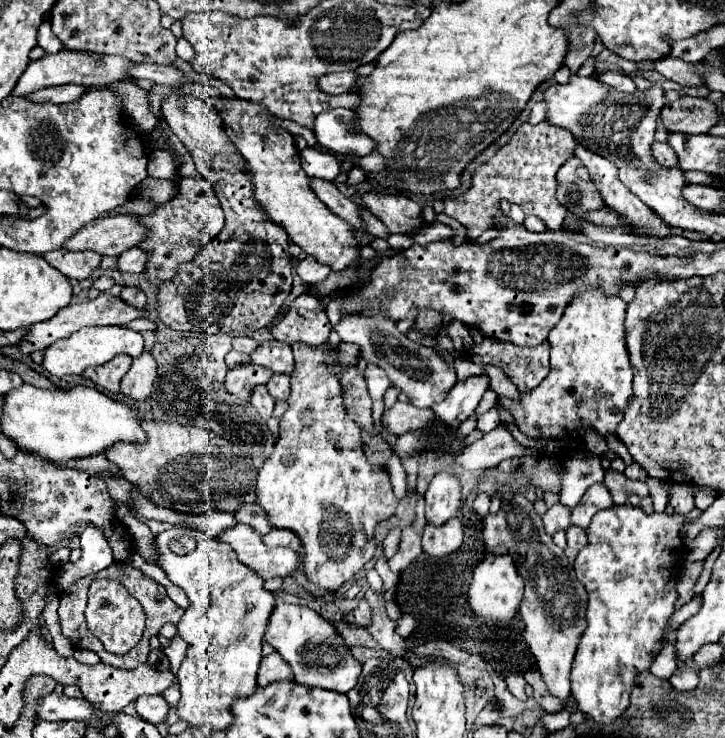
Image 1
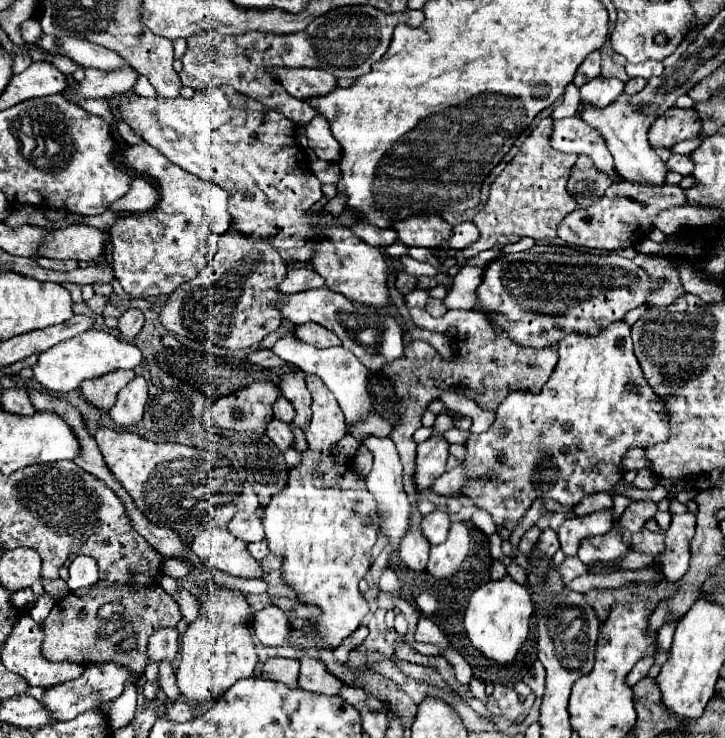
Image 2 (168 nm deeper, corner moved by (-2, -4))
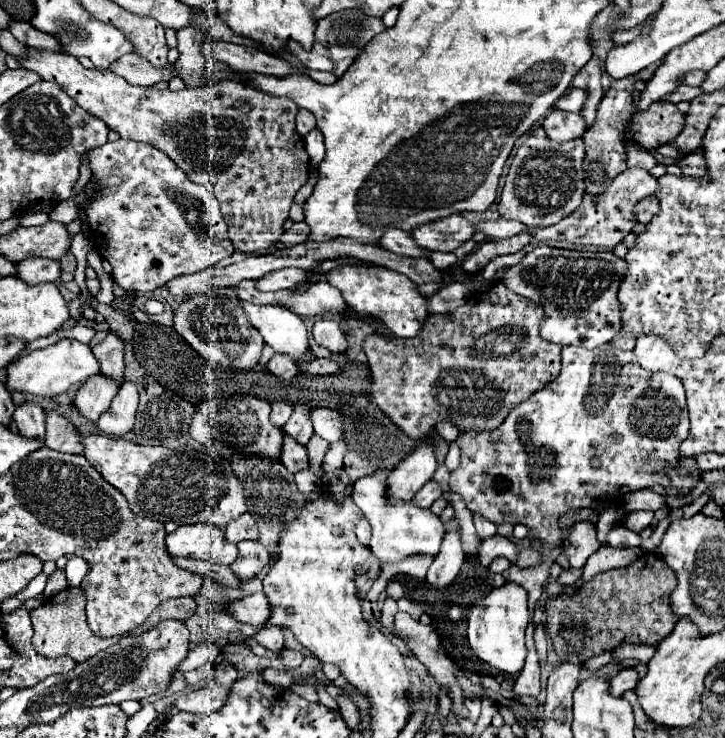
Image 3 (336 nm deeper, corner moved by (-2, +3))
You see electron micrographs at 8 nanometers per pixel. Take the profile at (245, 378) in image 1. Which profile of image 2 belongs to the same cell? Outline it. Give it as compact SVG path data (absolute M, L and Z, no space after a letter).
M257 382L247 386L245 390L217 398L211 402L211 406L203 414L203 424L205 428L225 428L225 430L245 430L245 432L255 432L255 434L265 434L267 424L273 420L273 402L277 400L281 392L271 384L271 382Z

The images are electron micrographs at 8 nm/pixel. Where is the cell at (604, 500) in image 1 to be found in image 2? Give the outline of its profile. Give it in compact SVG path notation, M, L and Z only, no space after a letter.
M611 510L595 512L589 516L571 516L563 522L563 526L557 532L561 550L567 556L577 556L577 548L587 536L605 534L611 528L613 528L613 512Z

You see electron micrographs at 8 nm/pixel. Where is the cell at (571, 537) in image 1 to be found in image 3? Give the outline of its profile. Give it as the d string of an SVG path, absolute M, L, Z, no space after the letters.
M613 527L607 535L607 545L609 547L639 547L641 535L625 527Z

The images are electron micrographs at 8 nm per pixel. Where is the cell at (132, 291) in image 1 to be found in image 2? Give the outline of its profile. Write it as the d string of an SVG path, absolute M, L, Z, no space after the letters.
M127 310L121 318L119 318L119 324L117 324L117 328L119 328L119 338L123 340L123 342L131 342L137 334L139 334L139 330L141 330L141 326L143 326L143 314L141 314L141 310Z

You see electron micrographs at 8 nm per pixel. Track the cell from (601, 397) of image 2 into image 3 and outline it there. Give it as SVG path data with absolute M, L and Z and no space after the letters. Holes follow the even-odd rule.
M613 343L593 351L565 347L561 353L561 373L527 401L513 407L497 429L459 435L461 463L451 473L449 489L461 495L471 513L483 515L495 525L525 523L533 529L531 537L539 537L545 547L555 547L567 537L555 523L563 513L651 487L653 483L647 483L651 475L663 473L665 463L677 463L677 449L687 431L685 389L677 377L645 371L633 351L623 351ZM543 519L553 521L549 531L543 527Z

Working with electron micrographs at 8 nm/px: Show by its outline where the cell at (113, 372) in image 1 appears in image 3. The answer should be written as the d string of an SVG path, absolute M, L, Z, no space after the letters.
M97 373L95 377L87 379L81 389L75 395L75 407L89 419L89 421L97 421L101 413L105 413L113 401L113 397L117 395L119 389L119 381L113 377L107 377L103 373Z

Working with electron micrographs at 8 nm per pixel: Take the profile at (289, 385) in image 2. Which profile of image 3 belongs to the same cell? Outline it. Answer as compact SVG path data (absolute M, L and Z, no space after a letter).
M301 403L293 405L293 415L283 427L283 431L291 435L295 441L299 441L301 445L305 445L313 435L313 423L309 413L311 413L309 405L301 405Z

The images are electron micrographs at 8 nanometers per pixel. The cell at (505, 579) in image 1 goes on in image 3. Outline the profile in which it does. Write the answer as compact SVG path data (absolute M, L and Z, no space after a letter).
M503 583L501 587L489 589L483 597L475 601L467 619L467 639L473 653L485 663L505 671L517 673L525 663L525 629L529 625L529 607L527 607L527 591L517 583Z

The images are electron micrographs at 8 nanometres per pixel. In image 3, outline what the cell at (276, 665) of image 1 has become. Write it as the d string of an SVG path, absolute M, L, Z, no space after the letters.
M283 649L279 657L281 657L281 661L283 661L283 665L285 665L287 669L295 669L295 667L299 667L301 661L303 661L303 655L297 653L297 651L291 651L291 649Z

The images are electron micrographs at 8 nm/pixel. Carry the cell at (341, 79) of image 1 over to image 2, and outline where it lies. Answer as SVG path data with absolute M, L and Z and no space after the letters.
M289 68L289 70L271 70L271 76L283 84L283 88L295 98L309 98L309 96L323 96L335 90L337 82L335 76L315 68Z

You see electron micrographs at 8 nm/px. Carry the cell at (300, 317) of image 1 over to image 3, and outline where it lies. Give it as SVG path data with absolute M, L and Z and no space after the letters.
M333 319L315 321L311 335L313 335L313 339L315 339L321 347L325 347L325 349L329 349L329 351L347 351L345 333L343 333L343 329L339 327L339 323L333 321Z

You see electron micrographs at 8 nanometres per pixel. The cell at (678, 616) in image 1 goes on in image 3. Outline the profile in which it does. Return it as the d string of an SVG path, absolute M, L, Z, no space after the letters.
M625 667L619 675L615 675L611 679L611 695L621 697L625 691L635 689L637 683L639 683L639 675L637 675L635 667Z

